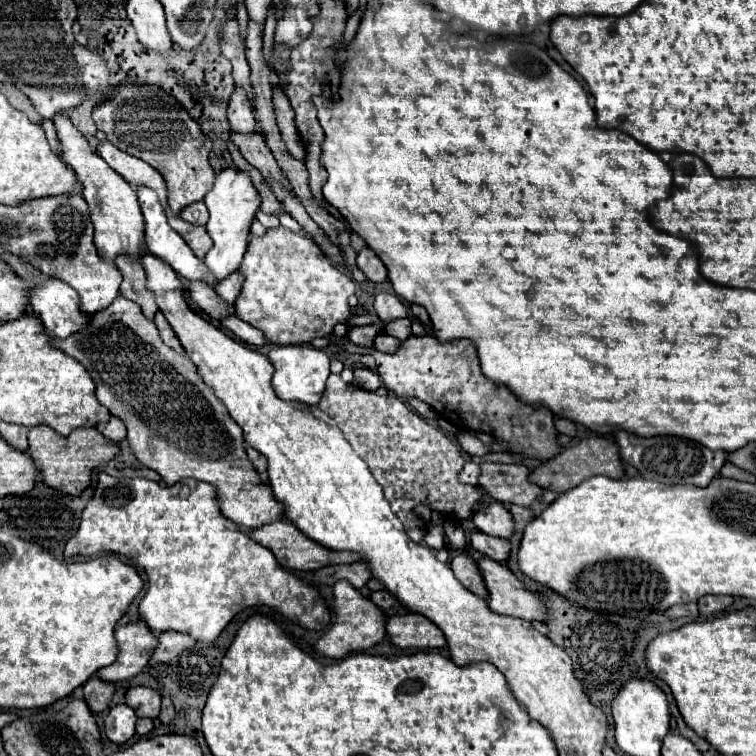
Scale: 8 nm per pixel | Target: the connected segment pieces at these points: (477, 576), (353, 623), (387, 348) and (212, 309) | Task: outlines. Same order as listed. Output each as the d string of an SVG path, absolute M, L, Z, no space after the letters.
M465 554L455 556L455 558L451 560L451 570L455 572L455 578L457 578L467 590L471 590L471 592L477 594L479 598L487 600L489 594L487 594L487 588L485 588L485 584L483 584L481 572L479 572L479 568L477 568L477 564L475 564L473 558L469 558L469 556L465 556Z
M339 580L333 586L333 612L335 612L333 628L317 640L317 644L315 644L317 654L321 654L325 658L345 658L351 652L363 652L383 640L383 636L385 636L383 612L371 600L363 598L359 594L359 590L355 590L345 580Z
M379 334L379 336L375 338L375 348L377 348L379 352L391 354L391 352L397 352L399 346L401 346L401 340L395 340L395 338L389 336L389 334Z
M195 280L195 282L189 282L189 298L207 314L211 316L213 320L221 320L225 316L231 316L235 310L233 306L227 306L213 290L213 286L205 286L203 282Z

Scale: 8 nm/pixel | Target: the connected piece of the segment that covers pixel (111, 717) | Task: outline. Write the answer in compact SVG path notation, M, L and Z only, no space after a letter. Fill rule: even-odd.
M117 704L105 716L105 736L115 744L123 744L135 734L135 722L135 710L127 704Z

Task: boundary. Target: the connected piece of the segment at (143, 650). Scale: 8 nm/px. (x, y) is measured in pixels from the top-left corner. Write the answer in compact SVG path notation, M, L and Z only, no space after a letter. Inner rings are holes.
M145 622L125 624L119 630L115 630L115 636L117 636L117 648L119 648L117 658L113 664L97 672L99 678L111 684L129 680L135 674L139 674L143 666L149 662L157 644L157 638L153 636L153 632L147 628Z

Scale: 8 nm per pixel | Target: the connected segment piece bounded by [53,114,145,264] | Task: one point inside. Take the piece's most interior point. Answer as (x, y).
(119, 227)

